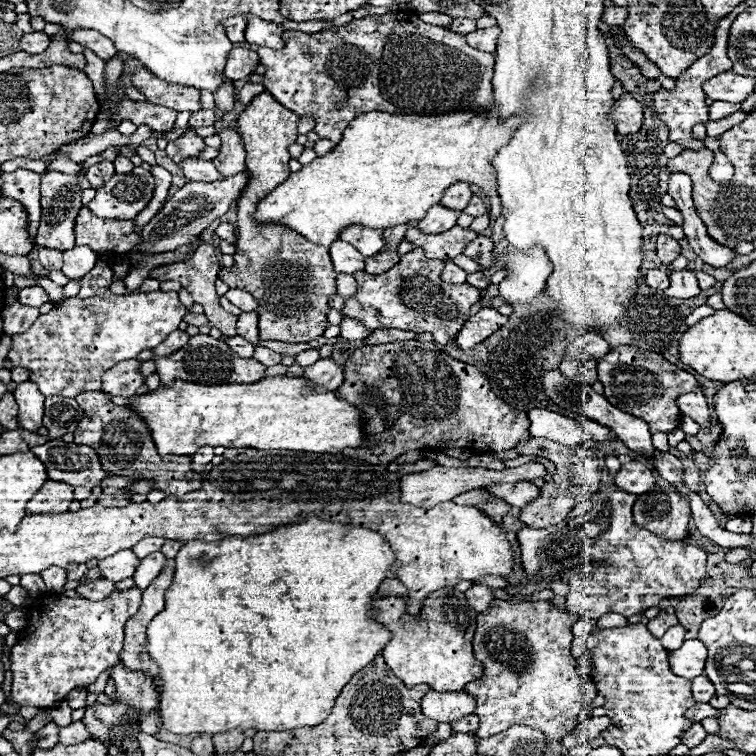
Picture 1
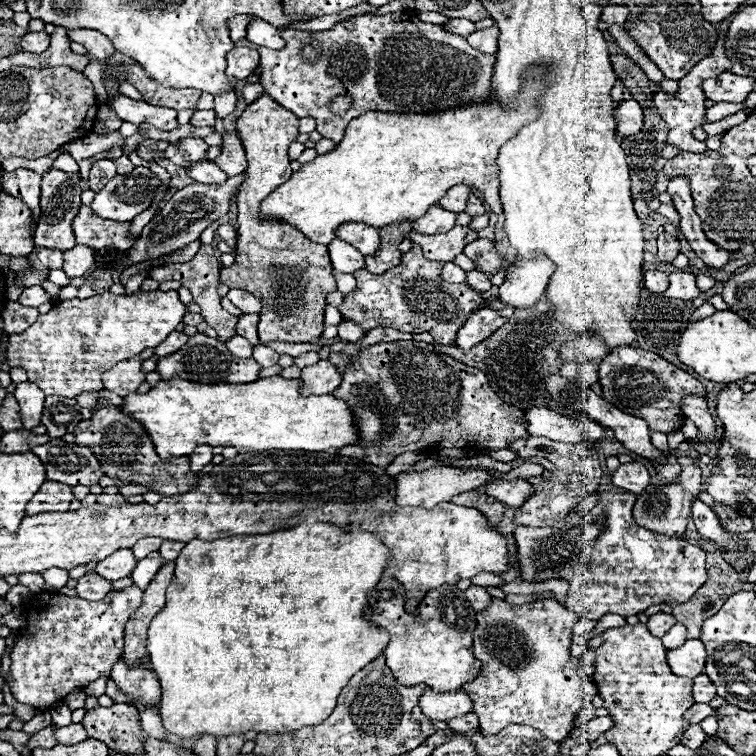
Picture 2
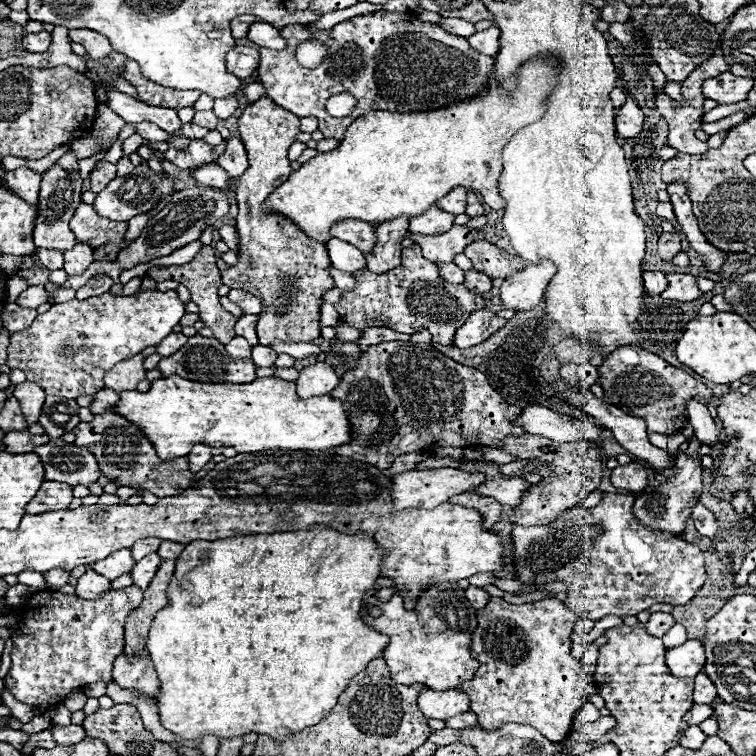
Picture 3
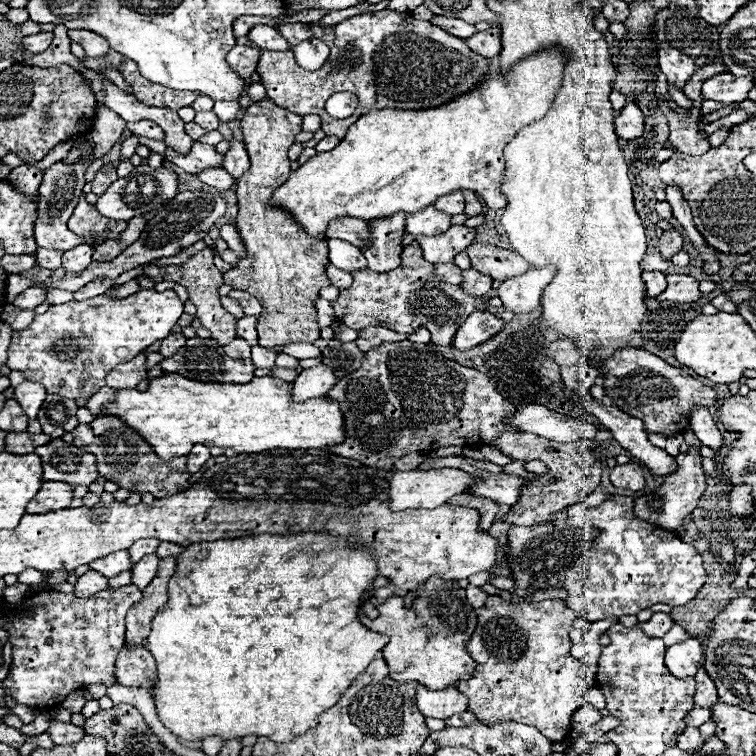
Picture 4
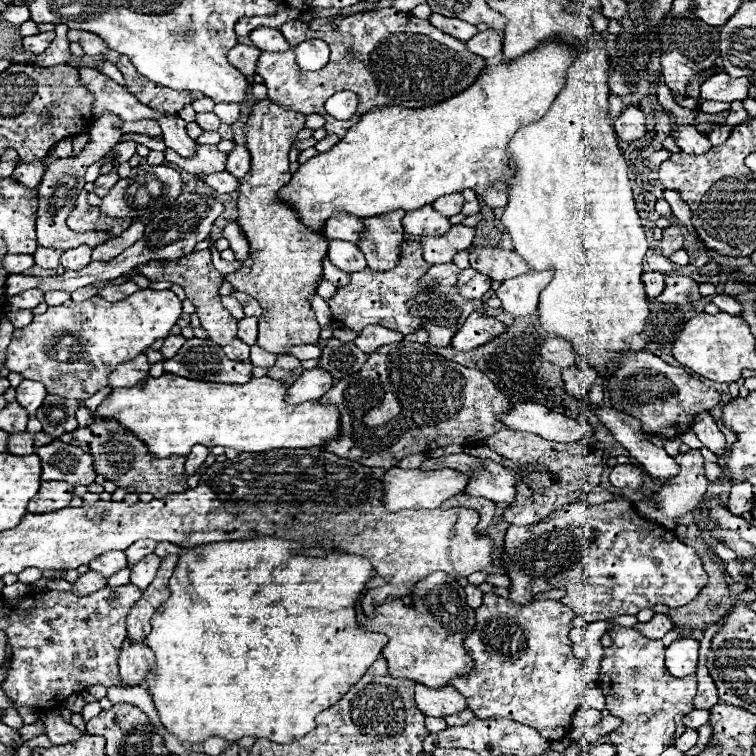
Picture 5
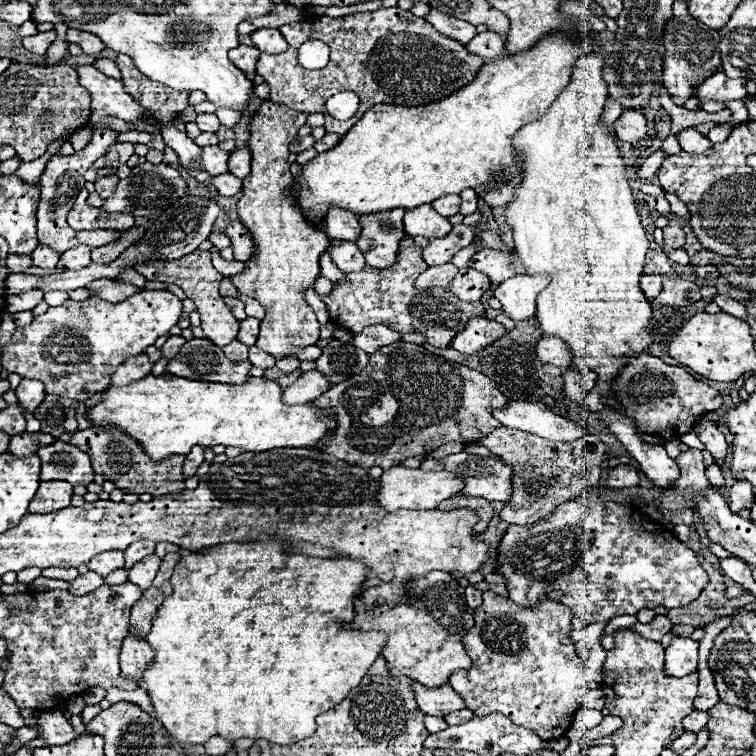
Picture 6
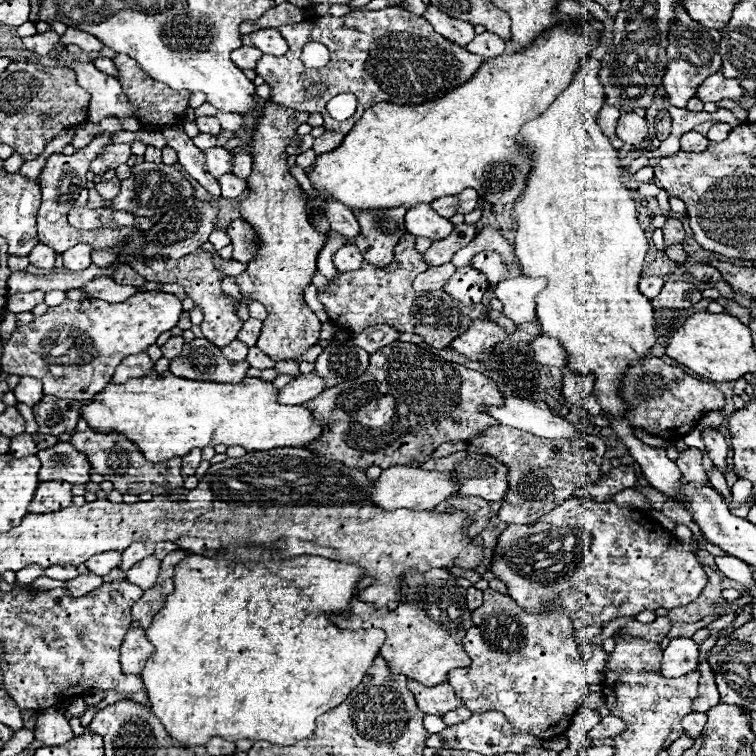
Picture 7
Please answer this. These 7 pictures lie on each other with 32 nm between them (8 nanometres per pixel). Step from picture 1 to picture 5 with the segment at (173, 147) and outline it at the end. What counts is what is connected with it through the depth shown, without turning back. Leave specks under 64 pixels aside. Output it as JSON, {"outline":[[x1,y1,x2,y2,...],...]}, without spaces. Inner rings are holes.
{"outline":[[198,146,196,156,190,160,178,158,178,154,174,154,174,150,166,150,164,162,176,164,190,174,216,174,216,172,226,170,226,154,220,152,216,146]]}

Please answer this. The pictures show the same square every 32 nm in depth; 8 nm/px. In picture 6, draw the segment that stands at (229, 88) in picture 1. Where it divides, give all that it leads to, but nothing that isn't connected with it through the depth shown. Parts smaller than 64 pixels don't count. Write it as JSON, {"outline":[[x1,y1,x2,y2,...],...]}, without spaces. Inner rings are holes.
{"outline":[[218,108,216,114,218,114,220,124,226,126,226,128,234,128,240,122,240,112,234,112,230,108]]}

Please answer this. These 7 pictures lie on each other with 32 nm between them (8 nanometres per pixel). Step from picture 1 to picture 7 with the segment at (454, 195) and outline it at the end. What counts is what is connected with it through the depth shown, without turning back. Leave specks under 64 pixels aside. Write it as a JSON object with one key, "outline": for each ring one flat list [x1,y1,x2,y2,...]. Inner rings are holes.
{"outline":[[444,196,432,202,432,208,444,218,452,218,456,214,456,206,458,206,458,196]]}

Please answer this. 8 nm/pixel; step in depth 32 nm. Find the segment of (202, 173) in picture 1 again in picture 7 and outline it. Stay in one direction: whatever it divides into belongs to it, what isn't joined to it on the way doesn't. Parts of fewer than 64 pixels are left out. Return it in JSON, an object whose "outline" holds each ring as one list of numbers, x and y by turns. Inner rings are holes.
{"outline":[[226,174,224,178,218,178,220,182,220,188,222,188,222,198,240,198,244,192,246,192,246,180,244,178,238,178,234,174]]}

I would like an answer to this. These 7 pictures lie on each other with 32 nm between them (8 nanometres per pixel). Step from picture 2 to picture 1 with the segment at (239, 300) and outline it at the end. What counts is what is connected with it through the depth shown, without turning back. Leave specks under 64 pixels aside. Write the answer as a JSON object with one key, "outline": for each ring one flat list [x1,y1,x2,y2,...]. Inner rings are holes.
{"outline":[[230,288,230,290,226,292,226,298,228,298,234,306,238,306,242,312,256,312,256,310,258,310,258,300,256,300,252,294,242,292,242,290,238,290,238,288]]}

